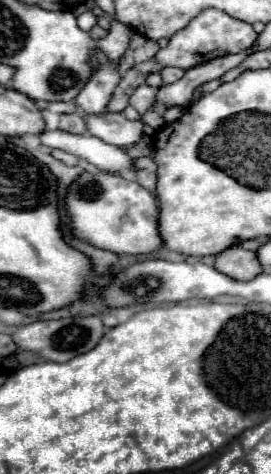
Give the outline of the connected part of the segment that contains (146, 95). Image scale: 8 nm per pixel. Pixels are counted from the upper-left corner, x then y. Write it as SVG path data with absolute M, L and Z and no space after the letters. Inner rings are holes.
M140 85L130 95L130 105L142 115L142 113L146 113L146 109L150 109L150 105L154 105L154 93L158 93L158 89L152 89L148 85Z

